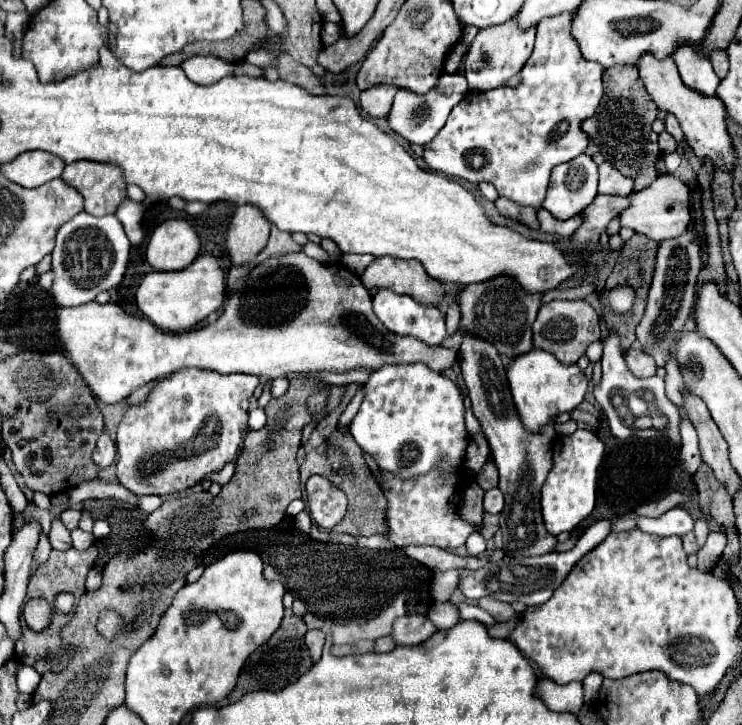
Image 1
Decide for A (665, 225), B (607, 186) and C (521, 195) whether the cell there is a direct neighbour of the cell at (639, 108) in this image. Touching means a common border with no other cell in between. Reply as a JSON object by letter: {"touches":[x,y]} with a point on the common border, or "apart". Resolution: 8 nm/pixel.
{"A":{"touches":[647,186]},"B":{"touches":[621,173]},"C":{"touches":[597,107]}}

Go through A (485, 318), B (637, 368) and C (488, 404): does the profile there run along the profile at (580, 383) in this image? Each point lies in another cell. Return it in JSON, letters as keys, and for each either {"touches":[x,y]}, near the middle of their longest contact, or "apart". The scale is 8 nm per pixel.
{"A":{"touches":[523,354]},"B":"apart","C":{"touches":[517,410]}}

